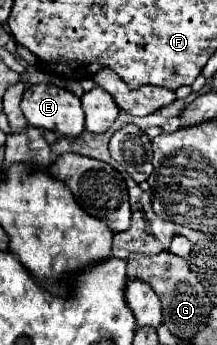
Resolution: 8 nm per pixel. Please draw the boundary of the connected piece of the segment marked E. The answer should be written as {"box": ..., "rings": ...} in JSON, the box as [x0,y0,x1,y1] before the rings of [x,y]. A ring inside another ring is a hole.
{"box":[21,84,85,136],"rings":[[[33,84],[25,90],[21,110],[31,126],[47,128],[63,136],[79,136],[85,130],[81,98],[55,84]]]}

